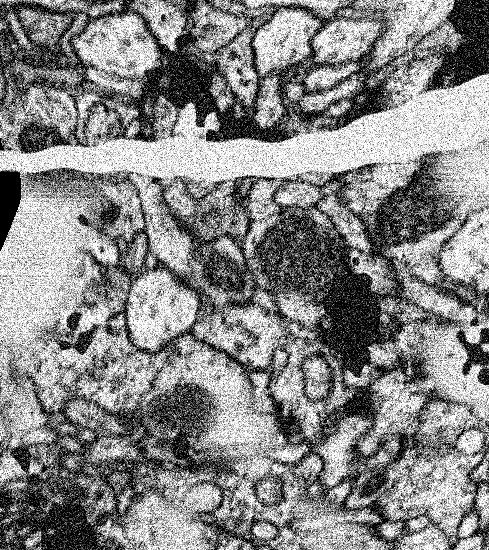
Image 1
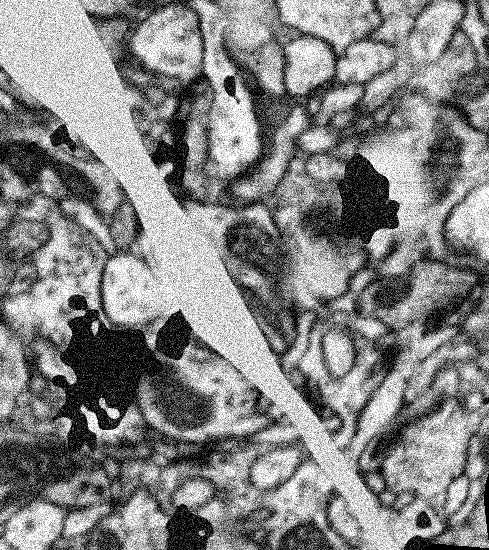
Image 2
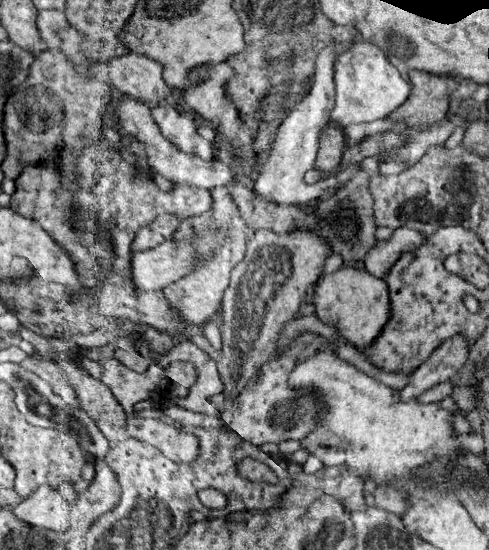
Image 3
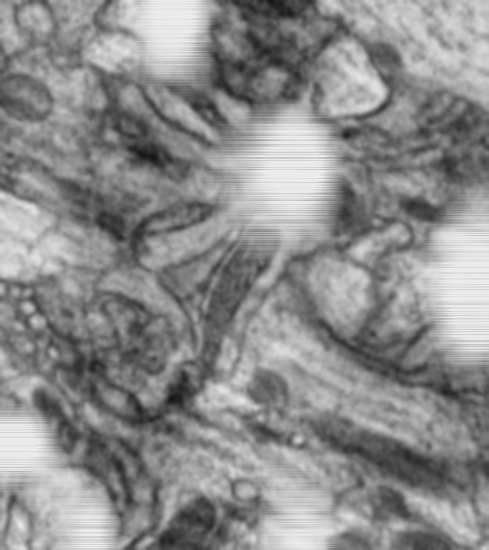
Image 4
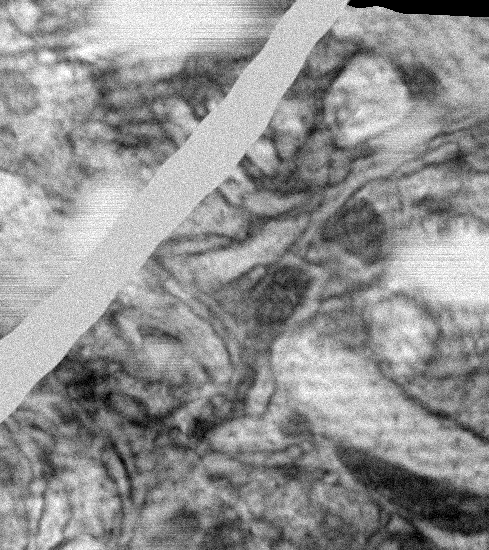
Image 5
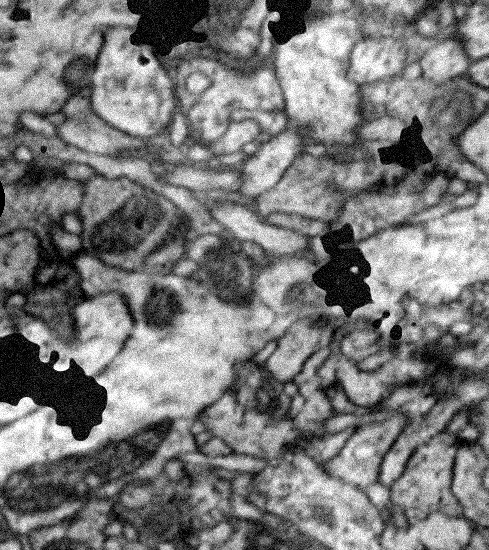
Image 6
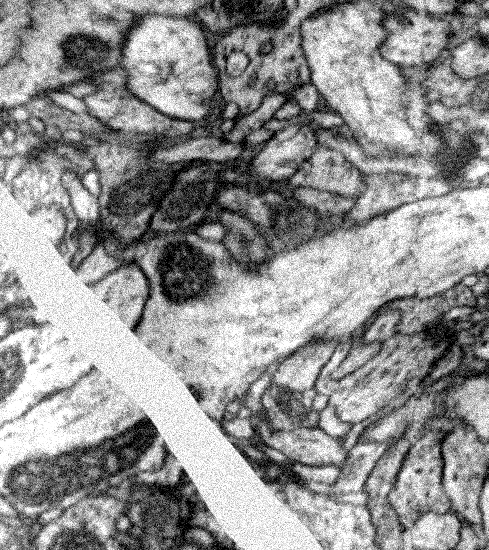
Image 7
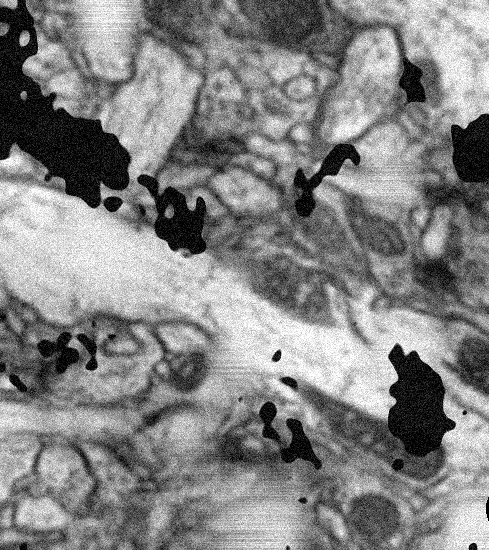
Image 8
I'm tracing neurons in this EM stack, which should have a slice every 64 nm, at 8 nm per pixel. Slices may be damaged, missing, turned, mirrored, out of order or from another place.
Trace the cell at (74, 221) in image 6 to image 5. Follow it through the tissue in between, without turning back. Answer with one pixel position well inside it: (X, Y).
(418, 466)

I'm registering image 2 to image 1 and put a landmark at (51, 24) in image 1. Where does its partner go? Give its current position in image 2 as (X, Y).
(105, 24)

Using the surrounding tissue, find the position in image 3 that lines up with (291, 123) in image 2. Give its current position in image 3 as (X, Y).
(227, 153)

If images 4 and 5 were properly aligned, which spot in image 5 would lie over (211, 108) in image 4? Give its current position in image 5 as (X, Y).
(202, 104)

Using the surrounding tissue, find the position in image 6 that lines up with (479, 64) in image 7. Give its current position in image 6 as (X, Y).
(442, 77)

